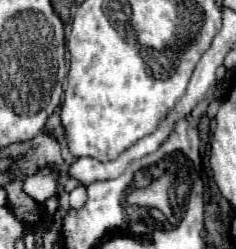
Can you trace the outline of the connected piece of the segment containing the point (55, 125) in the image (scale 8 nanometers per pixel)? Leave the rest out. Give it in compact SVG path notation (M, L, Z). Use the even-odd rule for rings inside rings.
M57 105L57 109L49 115L49 119L45 121L45 127L43 127L43 131L47 131L51 137L55 137L57 141L61 141L63 139L63 135L65 135L65 131L63 131L63 127L61 127L61 121L59 121L59 111L61 111L61 105Z

